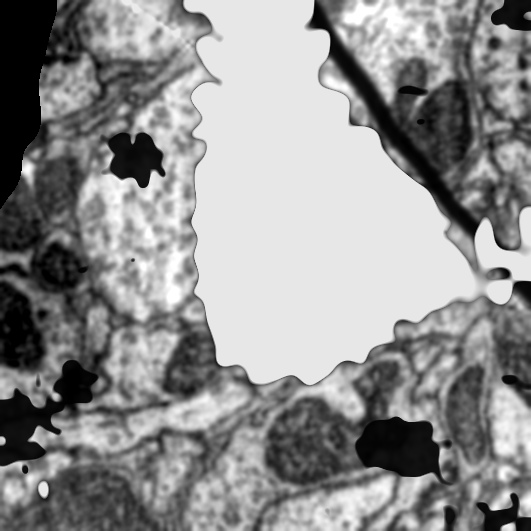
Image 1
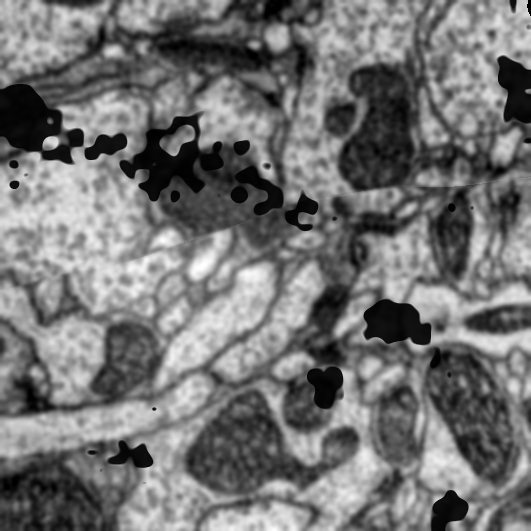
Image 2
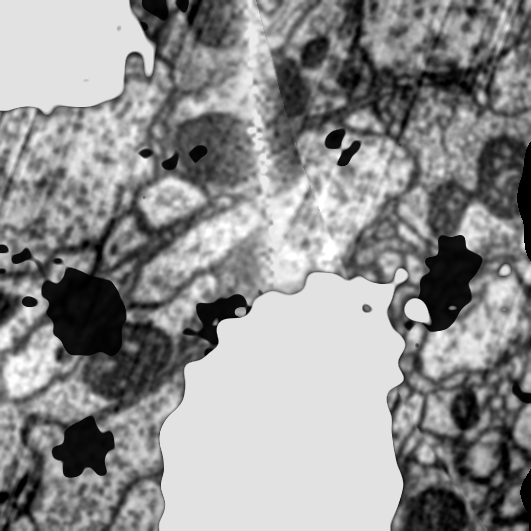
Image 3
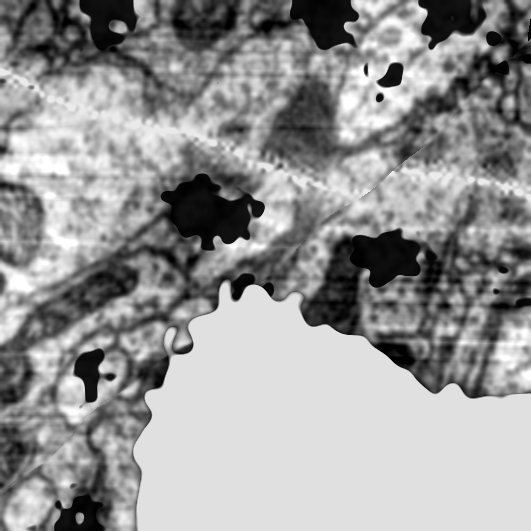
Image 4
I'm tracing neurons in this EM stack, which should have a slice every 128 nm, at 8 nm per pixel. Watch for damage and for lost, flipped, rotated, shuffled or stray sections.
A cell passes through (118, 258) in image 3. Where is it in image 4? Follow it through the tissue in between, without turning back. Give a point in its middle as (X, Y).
(162, 237)

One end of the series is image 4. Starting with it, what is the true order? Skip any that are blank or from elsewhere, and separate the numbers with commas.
4, 3, 1, 2

